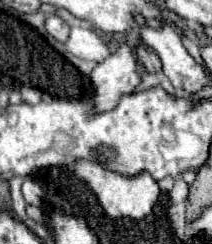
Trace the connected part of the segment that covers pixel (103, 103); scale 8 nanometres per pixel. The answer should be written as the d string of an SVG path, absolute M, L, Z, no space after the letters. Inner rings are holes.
M127 44L119 46L109 58L105 58L101 64L95 66L95 70L91 72L91 82L93 82L91 104L93 104L93 112L107 112L107 110L115 108L115 104L119 104L121 96L131 94L135 90L135 86L141 82L135 66L137 66L135 54Z

